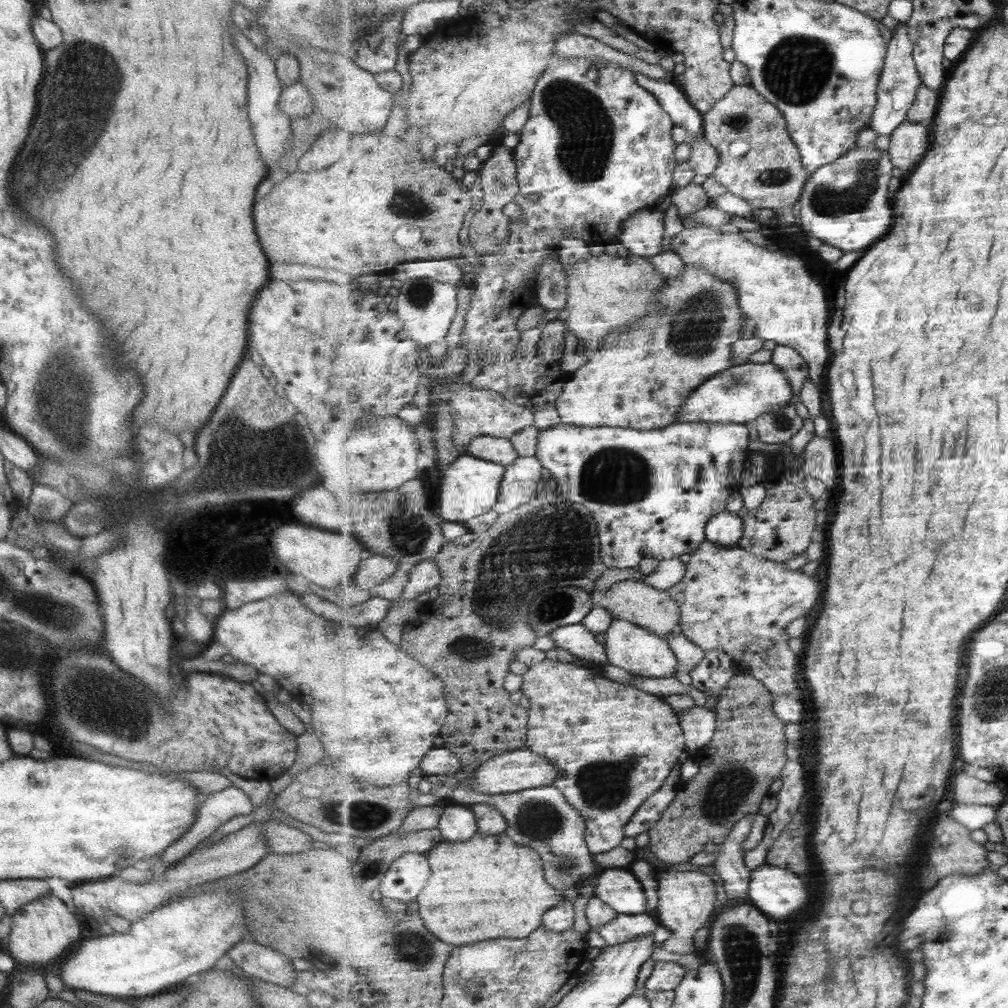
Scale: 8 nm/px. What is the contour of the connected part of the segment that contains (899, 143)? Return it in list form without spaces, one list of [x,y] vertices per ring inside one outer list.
[[[907,119],[890,136],[889,155],[895,167],[909,173],[916,169],[930,148],[931,129]]]

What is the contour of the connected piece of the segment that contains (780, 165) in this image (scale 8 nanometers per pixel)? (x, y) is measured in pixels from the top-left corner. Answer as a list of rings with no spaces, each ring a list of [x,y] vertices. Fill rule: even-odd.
[[[751,84],[735,85],[711,111],[704,113],[704,136],[719,152],[719,166],[711,174],[716,183],[745,199],[754,210],[770,209],[784,224],[799,223],[793,216],[793,205],[799,202],[805,182],[811,176],[789,132],[788,121],[776,104],[761,96]],[[735,141],[744,141],[750,146],[745,155],[730,156],[729,146]]]

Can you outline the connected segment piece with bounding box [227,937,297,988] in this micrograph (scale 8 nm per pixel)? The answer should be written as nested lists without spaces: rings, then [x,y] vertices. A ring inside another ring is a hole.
[[[256,937],[236,942],[227,956],[243,974],[282,987],[291,988],[297,972],[287,957],[266,947]]]

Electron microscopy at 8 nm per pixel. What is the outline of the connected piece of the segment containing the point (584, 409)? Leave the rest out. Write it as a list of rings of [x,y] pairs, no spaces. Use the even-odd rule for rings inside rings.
[[[685,265],[685,273],[682,274],[682,276],[668,278],[668,280],[666,280],[666,286],[664,286],[662,292],[658,294],[656,308],[654,308],[654,312],[652,312],[648,318],[629,324],[628,327],[621,327],[621,329],[617,329],[615,333],[607,336],[601,341],[601,345],[597,352],[592,356],[589,356],[589,360],[581,368],[573,372],[572,379],[566,384],[563,394],[557,399],[555,404],[561,422],[565,424],[575,424],[585,428],[607,426],[641,430],[665,428],[671,423],[679,422],[679,412],[683,409],[684,404],[687,403],[692,392],[721,371],[735,366],[735,356],[733,356],[732,344],[739,342],[739,340],[743,338],[743,325],[746,325],[743,324],[743,319],[745,319],[746,322],[748,321],[747,316],[741,310],[740,295],[739,292],[736,291],[735,284],[717,278],[714,274],[709,273],[709,271],[705,271],[705,269],[699,269],[699,267],[693,267],[693,265]]]

